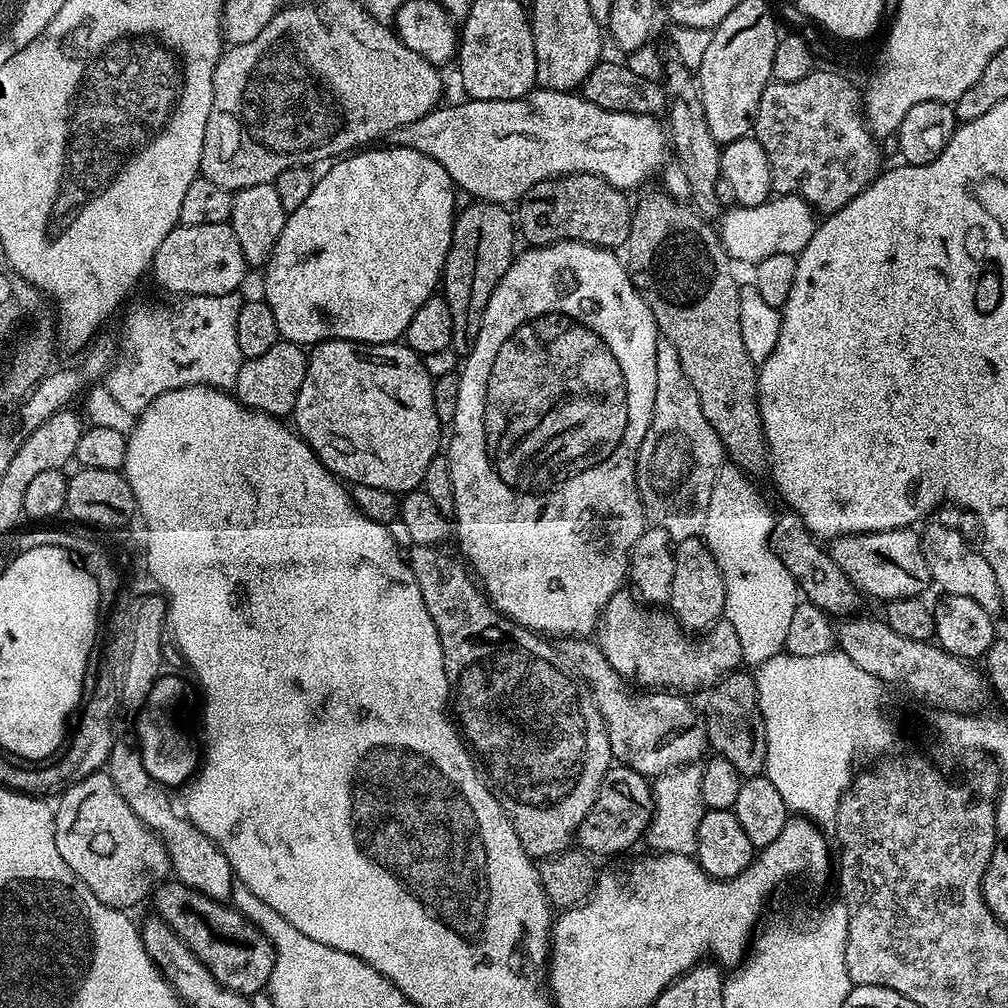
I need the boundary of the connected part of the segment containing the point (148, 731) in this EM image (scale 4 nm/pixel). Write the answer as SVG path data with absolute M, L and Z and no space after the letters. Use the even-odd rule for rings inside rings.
M168 672L161 673L135 715L138 736L136 742L140 749L142 764L146 772L165 788L180 786L184 782L186 784L195 775L200 764L199 753L194 752L189 740L176 726L174 718L176 704L181 700L185 690L186 684L180 677Z

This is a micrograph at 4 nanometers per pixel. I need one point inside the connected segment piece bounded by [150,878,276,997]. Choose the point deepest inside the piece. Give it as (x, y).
(240, 956)

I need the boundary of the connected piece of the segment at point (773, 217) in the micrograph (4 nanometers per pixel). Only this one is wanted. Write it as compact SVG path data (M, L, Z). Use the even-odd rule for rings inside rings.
M773 195L765 204L758 206L732 206L719 217L720 241L733 261L740 263L741 260L748 266L755 266L762 258L770 258L770 254L796 256L806 246L806 242L810 242L816 229L818 220L812 215L812 205L800 196Z

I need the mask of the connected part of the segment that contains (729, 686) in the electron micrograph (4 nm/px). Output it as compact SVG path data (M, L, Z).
M744 670L729 672L707 696L708 705L702 708L702 719L708 727L711 751L732 763L740 776L761 775L766 766L766 726L758 706L755 679Z

